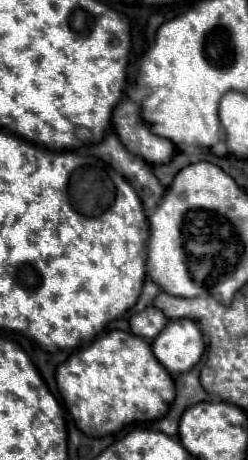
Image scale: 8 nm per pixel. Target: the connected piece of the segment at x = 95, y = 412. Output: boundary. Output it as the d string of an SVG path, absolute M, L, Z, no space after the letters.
M110 331L76 351L56 369L58 391L80 431L106 435L134 423L162 419L174 401L174 381L156 361L150 343L126 331Z

